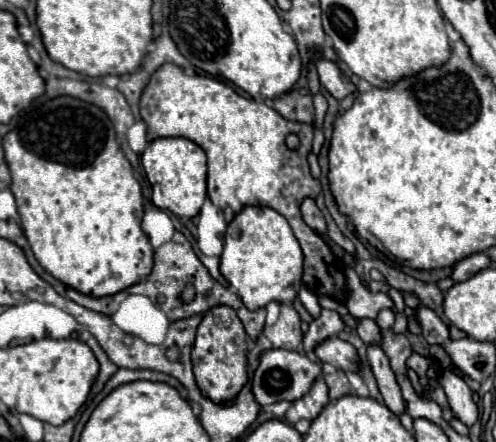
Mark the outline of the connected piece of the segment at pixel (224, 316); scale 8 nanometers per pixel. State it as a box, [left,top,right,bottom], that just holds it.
[192,305,246,401]

